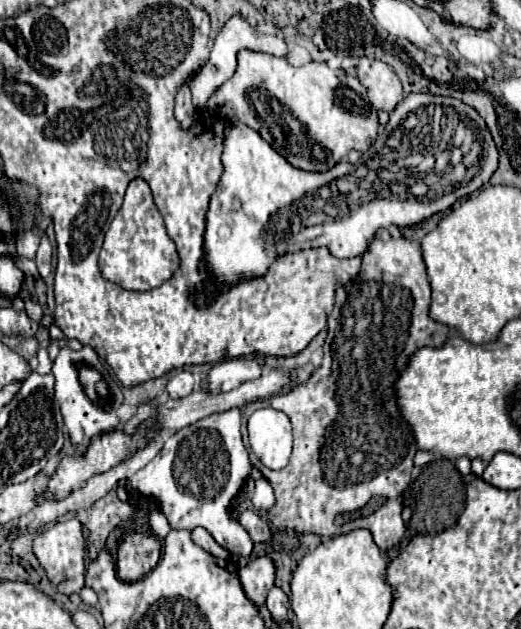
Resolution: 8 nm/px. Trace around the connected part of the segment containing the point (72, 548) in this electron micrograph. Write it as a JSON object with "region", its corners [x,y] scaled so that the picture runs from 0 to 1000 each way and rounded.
{"region":[[[148,822],[90,835],[83,844],[75,844],[63,860],[63,879],[71,882],[75,895],[86,901],[94,924],[109,933],[109,940],[136,946],[159,933],[163,927],[163,854],[159,854],[159,838]]]}

